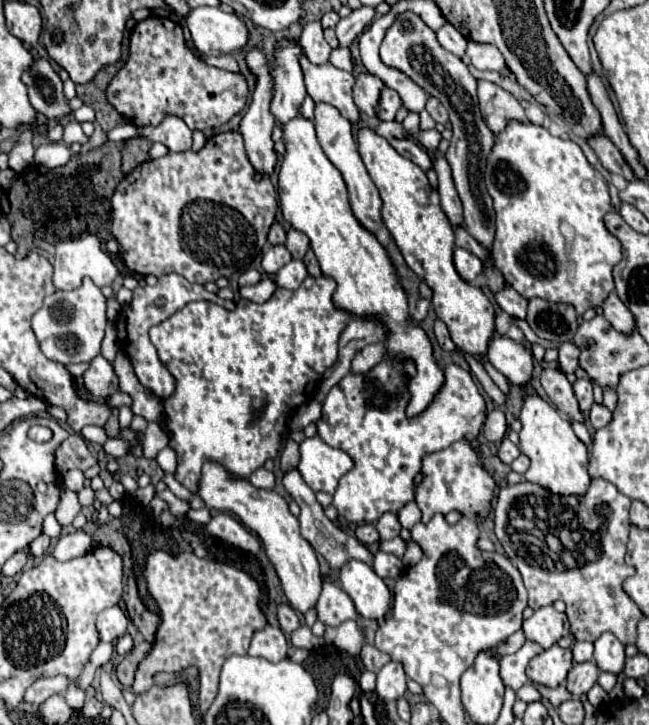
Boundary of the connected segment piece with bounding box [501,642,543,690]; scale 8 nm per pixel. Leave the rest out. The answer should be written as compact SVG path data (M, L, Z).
M525 642L519 652L511 656L501 658L501 680L505 686L511 686L513 690L519 690L527 682L525 668L533 656L543 652L543 648L535 642Z

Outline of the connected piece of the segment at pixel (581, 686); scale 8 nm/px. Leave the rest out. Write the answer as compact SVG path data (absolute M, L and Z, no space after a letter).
M593 660L573 664L573 668L567 674L567 690L575 698L579 698L581 694L587 694L591 690L591 686L597 682L599 674L601 674L601 670L597 668L597 664Z

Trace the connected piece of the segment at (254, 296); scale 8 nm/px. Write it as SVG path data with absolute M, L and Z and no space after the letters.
M263 278L259 284L253 284L253 286L245 286L241 288L241 296L251 300L251 302L267 302L271 298L271 294L275 292L275 282L269 280L269 278Z

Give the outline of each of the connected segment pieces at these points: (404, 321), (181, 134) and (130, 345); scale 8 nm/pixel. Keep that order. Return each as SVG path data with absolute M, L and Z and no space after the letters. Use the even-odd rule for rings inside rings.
M295 116L295 120L289 120L281 128L285 144L285 156L279 168L277 182L281 214L293 228L307 234L323 274L331 276L337 282L335 306L353 316L369 316L385 322L385 326L389 328L387 354L393 354L399 360L415 360L417 376L409 380L409 390L413 398L409 402L407 414L417 416L431 404L433 396L445 380L441 368L433 360L431 342L425 332L409 318L407 294L397 288L397 274L387 250L353 216L345 180L317 142L313 120Z
M165 116L157 126L139 126L137 134L149 142L161 142L171 152L191 150L191 130L177 116Z
M167 274L167 276L161 276L155 286L143 286L143 288L137 286L133 290L133 300L127 306L123 306L119 316L117 316L115 328L117 328L117 336L121 338L123 352L129 356L139 382L145 388L149 388L153 394L157 394L159 398L169 398L173 394L175 378L171 376L171 372L167 372L165 366L161 366L157 350L155 350L155 346L149 340L149 328L155 326L155 324L161 324L163 320L167 320L179 308L183 308L185 304L189 304L193 300L209 300L209 302L215 302L215 304L227 308L227 310L235 308L233 300L221 300L217 294L207 292L201 284L191 284L179 274Z

